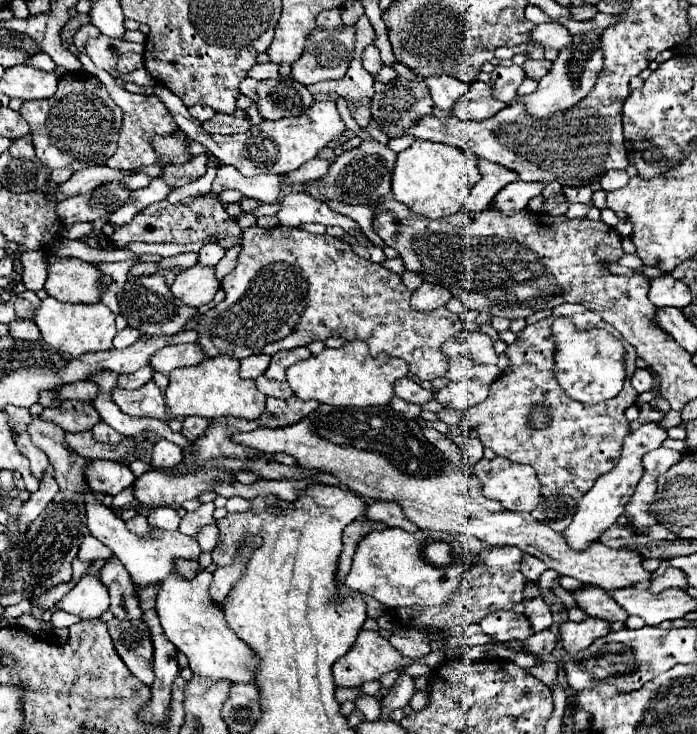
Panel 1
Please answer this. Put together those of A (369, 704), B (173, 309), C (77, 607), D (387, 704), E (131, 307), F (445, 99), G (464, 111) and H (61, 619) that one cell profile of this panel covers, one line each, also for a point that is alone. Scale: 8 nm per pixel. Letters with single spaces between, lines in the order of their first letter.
A
B E
C
D
F
G
H

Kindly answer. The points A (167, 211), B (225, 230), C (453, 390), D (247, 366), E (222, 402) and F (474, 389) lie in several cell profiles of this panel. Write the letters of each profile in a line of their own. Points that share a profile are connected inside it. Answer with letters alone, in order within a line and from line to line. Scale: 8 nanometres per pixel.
A B
C F
D
E

